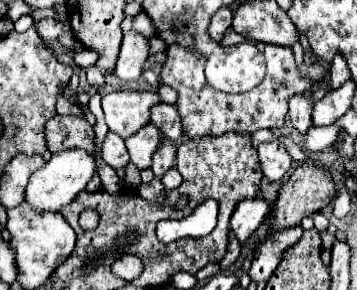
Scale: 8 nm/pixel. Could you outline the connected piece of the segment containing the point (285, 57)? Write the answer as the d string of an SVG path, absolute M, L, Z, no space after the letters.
M174 43L174 47L168 47L168 61L162 65L160 79L162 83L174 87L180 93L176 107L180 111L186 137L196 139L206 135L224 135L228 131L252 135L258 129L278 129L284 125L284 117L288 113L288 99L292 95L304 93L312 85L312 79L300 75L290 47L286 49L268 43L258 43L258 47L266 57L266 79L256 89L238 95L220 93L218 89L206 83L206 59L200 53L186 51L184 47L178 47L178 43Z

